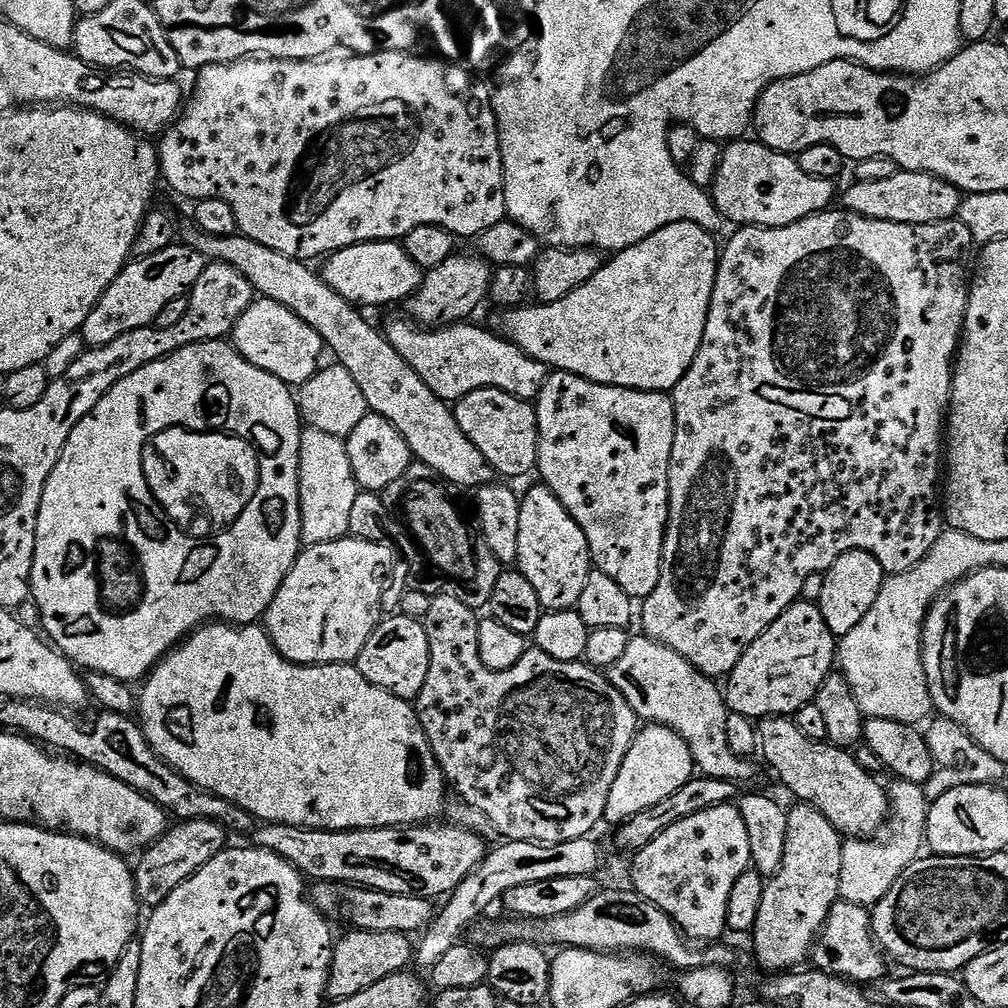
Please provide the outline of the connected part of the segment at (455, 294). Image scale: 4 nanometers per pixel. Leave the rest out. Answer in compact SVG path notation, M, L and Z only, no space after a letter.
M457 254L446 258L442 266L434 266L424 272L420 289L406 301L409 312L407 315L417 325L429 330L467 321L479 310L480 303L488 300L488 287L492 281L493 271L493 265L479 254L473 254L473 256Z

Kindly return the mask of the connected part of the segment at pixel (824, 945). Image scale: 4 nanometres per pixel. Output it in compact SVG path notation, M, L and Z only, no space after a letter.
M837 900L826 918L824 929L816 937L810 960L811 963L816 963L813 965L819 971L840 976L854 984L869 986L868 984L875 985L883 981L886 976L884 973L886 956L880 945L876 943L876 937L872 935L872 918L869 909L860 904Z

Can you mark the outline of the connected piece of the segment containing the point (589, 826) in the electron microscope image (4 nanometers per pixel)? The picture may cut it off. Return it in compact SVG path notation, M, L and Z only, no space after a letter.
M459 595L431 597L430 610L423 618L426 630L426 642L430 642L430 670L426 674L426 686L416 695L414 707L416 717L420 720L422 730L430 742L444 771L444 779L449 785L456 787L455 795L470 806L478 806L486 818L499 830L505 841L529 840L535 844L561 844L574 842L574 838L591 837L592 831L604 819L606 802L610 798L610 790L618 778L618 770L622 770L622 762L630 750L638 731L638 717L636 711L622 698L622 694L608 683L608 677L603 671L597 670L584 662L558 662L558 658L550 658L550 654L537 651L536 669L531 672L525 666L517 667L510 672L495 672L487 668L478 654L478 626L481 617L476 616L477 609L471 604L462 602Z

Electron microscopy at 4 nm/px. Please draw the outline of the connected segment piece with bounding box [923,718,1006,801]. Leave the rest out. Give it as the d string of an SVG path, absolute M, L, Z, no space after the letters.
M933 719L927 725L926 735L934 762L934 770L930 774L927 784L923 785L924 793L928 795L929 801L942 798L942 794L946 794L958 786L995 785L1003 778L1006 765L998 758L994 758L994 754L986 751L981 744L974 742L971 734L953 720Z

